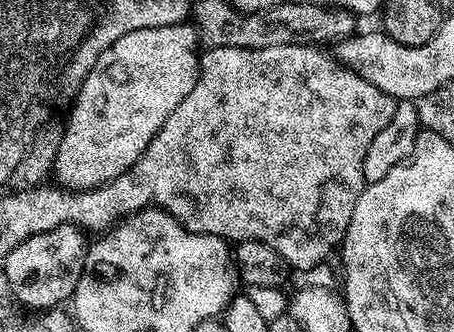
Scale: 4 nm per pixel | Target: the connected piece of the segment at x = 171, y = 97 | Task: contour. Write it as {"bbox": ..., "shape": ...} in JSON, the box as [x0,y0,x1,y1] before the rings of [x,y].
{"bbox":[52,24,200,190],"shape":[[[190,24],[140,28],[116,38],[81,79],[79,86],[82,87],[70,110],[70,120],[55,157],[52,174],[54,178],[58,177],[57,185],[67,190],[92,190],[130,169],[146,151],[146,145],[154,139],[164,120],[172,116],[176,104],[180,104],[180,100],[184,100],[184,96],[188,96],[194,87],[200,69],[198,46],[200,35]]]}

